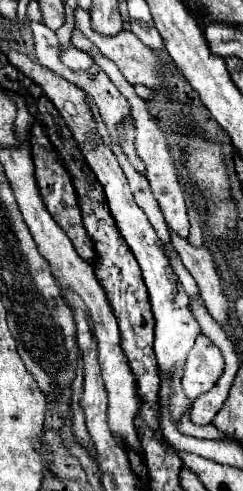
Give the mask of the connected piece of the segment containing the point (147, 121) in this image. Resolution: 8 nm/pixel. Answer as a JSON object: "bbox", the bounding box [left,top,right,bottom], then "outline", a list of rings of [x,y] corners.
{"bbox":[84,41,188,237],"outline":[[[84,41],[84,45],[90,49],[88,53],[92,55],[94,63],[100,65],[104,69],[104,73],[112,79],[112,83],[118,87],[118,91],[130,101],[130,107],[132,107],[132,119],[134,119],[134,129],[136,129],[136,139],[134,139],[134,147],[138,151],[138,157],[144,161],[146,165],[146,177],[150,181],[150,187],[152,187],[152,193],[164,213],[164,219],[168,223],[170,229],[174,229],[174,233],[178,233],[180,237],[188,237],[188,215],[186,215],[186,205],[184,205],[184,197],[182,197],[182,191],[180,191],[180,183],[178,183],[178,175],[176,175],[176,167],[174,167],[174,159],[172,159],[172,153],[170,153],[170,145],[166,141],[166,133],[164,129],[154,121],[154,117],[148,113],[147,105],[134,93],[134,87],[130,83],[126,83],[126,77],[120,73],[120,69],[106,57],[102,57],[102,53],[90,45],[88,41]]]}

